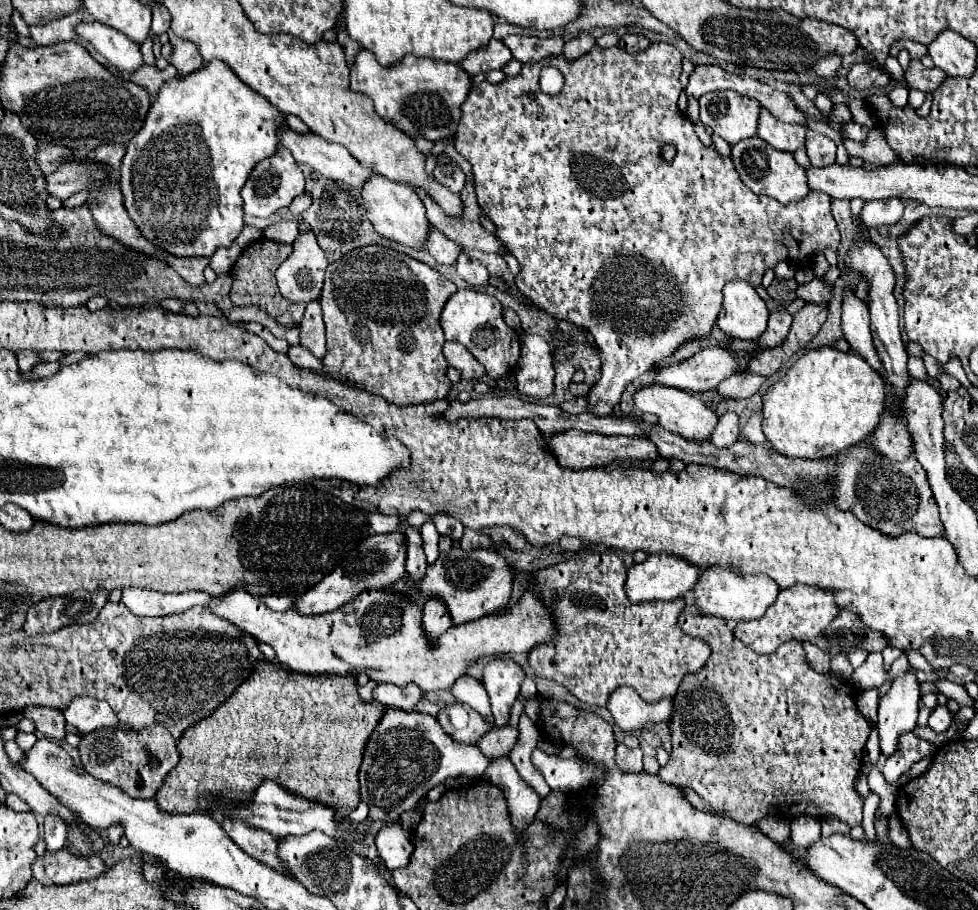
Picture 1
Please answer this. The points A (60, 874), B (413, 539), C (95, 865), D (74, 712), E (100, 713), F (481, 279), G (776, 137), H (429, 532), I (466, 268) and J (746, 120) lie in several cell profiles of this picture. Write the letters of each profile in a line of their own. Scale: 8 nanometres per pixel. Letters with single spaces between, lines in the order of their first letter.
A C
B
D E
F I
G
H
J

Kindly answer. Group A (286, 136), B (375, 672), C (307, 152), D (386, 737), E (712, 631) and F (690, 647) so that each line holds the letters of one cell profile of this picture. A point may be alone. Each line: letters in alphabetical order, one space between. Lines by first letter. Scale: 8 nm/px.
A C
B
D
E
F

